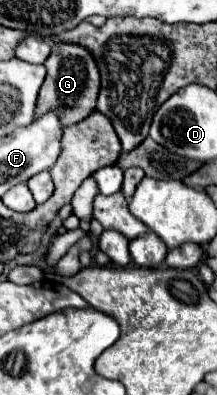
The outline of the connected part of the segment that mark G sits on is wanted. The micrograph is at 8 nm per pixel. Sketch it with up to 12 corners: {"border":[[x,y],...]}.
{"border":[[54,44],[38,94],[72,126],[96,110],[100,74],[90,52]]}

